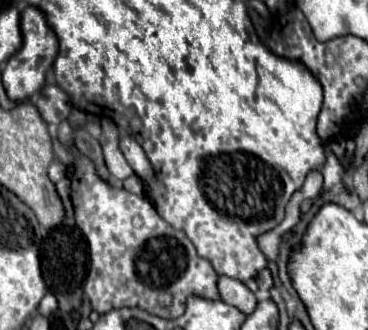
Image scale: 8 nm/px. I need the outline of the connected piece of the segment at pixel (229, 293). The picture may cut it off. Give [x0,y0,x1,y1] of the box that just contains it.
[218,276,258,314]

